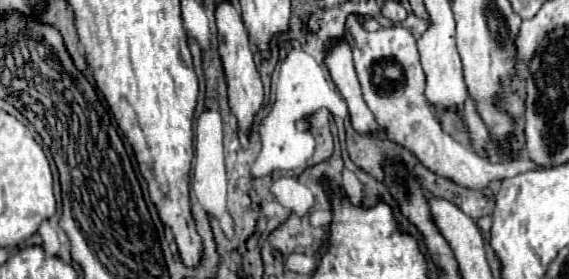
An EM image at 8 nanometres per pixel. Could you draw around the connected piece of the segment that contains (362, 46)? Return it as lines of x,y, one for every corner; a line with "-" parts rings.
347,16
345,38
353,50
355,72
361,82
365,104
373,112
379,126
387,132
387,136
393,142
407,148
411,154
415,154
427,170
435,172
437,176
449,178
463,188
481,190
497,178
503,180
537,168
537,164
529,160
529,156
511,160
509,164
491,164
473,150
451,140
451,136
447,136
441,130
441,124
435,120
435,114
431,112
431,106
425,100
425,74
419,64
415,38
409,30
395,26
381,28
377,32
367,32
361,28
357,16

